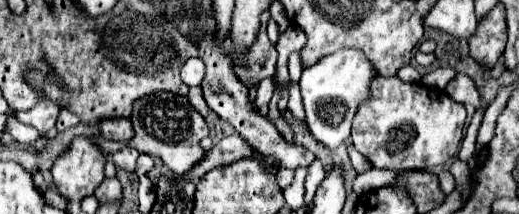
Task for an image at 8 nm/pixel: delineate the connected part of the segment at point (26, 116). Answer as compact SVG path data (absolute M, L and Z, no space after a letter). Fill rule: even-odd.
M42 97L42 103L38 103L38 107L32 107L30 111L18 111L16 117L20 123L26 123L38 129L38 133L44 137L56 125L58 113L60 113L60 107L52 99Z

